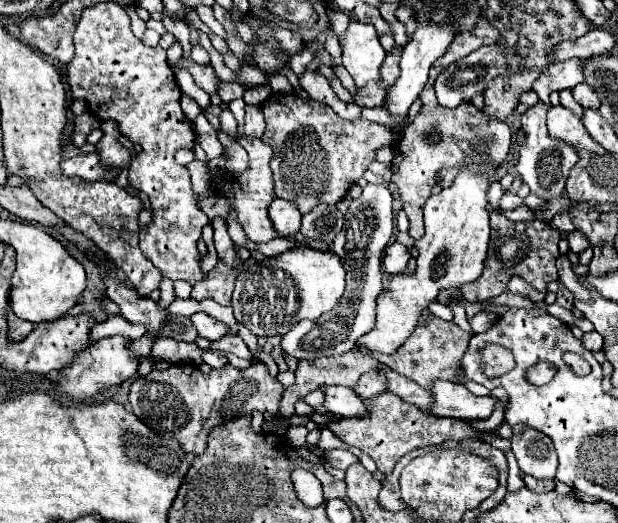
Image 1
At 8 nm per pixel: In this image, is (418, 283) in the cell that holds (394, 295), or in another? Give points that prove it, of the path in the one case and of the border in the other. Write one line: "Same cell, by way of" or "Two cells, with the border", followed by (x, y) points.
Same cell, by way of (408, 290)

